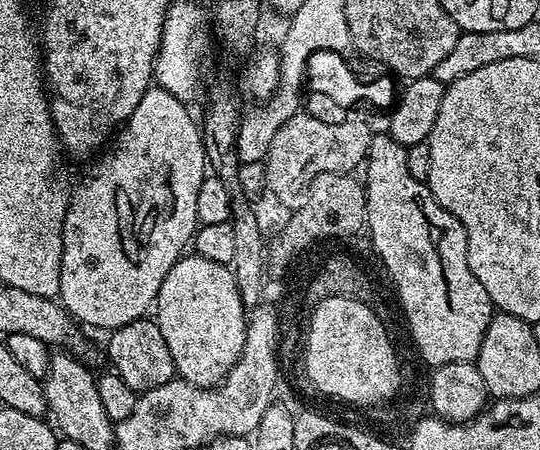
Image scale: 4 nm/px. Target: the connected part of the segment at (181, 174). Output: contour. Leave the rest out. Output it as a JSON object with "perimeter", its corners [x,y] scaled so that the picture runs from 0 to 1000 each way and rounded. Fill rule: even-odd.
{"perimeter":[[[278,189],[276,200],[265,204],[265,222],[257,222],[257,231],[250,231],[250,249],[243,249],[243,258],[215,291],[206,322],[193,336],[194,351],[181,349],[178,353],[181,360],[159,382],[150,413],[139,416],[137,422],[133,416],[128,431],[128,460],[120,473],[120,496],[117,498],[109,669],[126,698],[135,700],[144,718],[156,720],[159,727],[163,727],[161,722],[181,724],[183,731],[194,733],[193,738],[207,738],[219,733],[228,720],[243,720],[250,711],[270,704],[291,669],[291,651],[302,622],[309,622],[309,604],[317,604],[322,587],[344,562],[346,549],[356,540],[369,509],[361,460],[369,447],[369,409],[376,409],[376,400],[383,391],[383,353],[374,282],[369,278],[367,264],[365,271],[357,264],[357,253],[350,242],[352,238],[344,229],[331,224],[300,191]]]}

